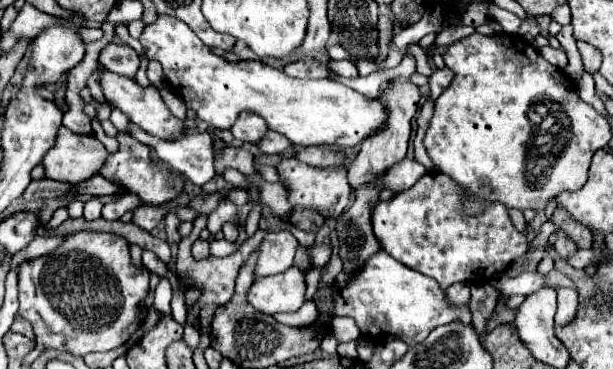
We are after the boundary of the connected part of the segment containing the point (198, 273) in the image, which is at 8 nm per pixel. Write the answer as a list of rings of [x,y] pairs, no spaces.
[[[199,216],[199,218],[193,222],[191,234],[185,236],[185,238],[181,238],[181,242],[179,242],[179,256],[177,256],[177,274],[179,274],[181,278],[183,278],[183,276],[193,278],[193,280],[195,280],[195,286],[193,286],[193,288],[201,290],[199,302],[193,306],[193,310],[191,310],[189,316],[187,316],[187,322],[189,322],[197,332],[201,332],[201,334],[211,330],[211,316],[213,316],[215,308],[217,308],[219,304],[227,304],[227,300],[231,300],[233,290],[235,290],[235,280],[237,280],[237,274],[239,274],[241,266],[243,266],[243,264],[247,262],[247,258],[255,252],[255,248],[259,248],[261,240],[263,240],[263,234],[267,236],[265,230],[257,230],[255,236],[249,238],[249,240],[245,240],[245,242],[241,244],[241,248],[239,248],[235,254],[223,258],[209,256],[206,259],[195,261],[191,258],[191,240],[197,240],[197,238],[199,238],[199,232],[205,228],[205,224],[207,224],[207,218],[205,218],[205,216]]]

